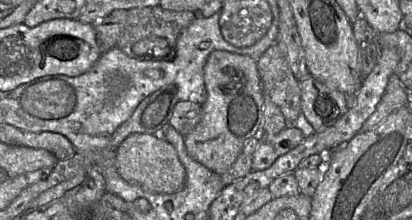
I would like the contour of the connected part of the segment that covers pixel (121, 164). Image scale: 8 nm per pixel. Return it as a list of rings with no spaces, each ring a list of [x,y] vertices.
[[[133,133],[123,140],[115,150],[115,167],[124,180],[152,193],[176,193],[186,183],[186,171],[175,148],[162,137],[150,134]]]

